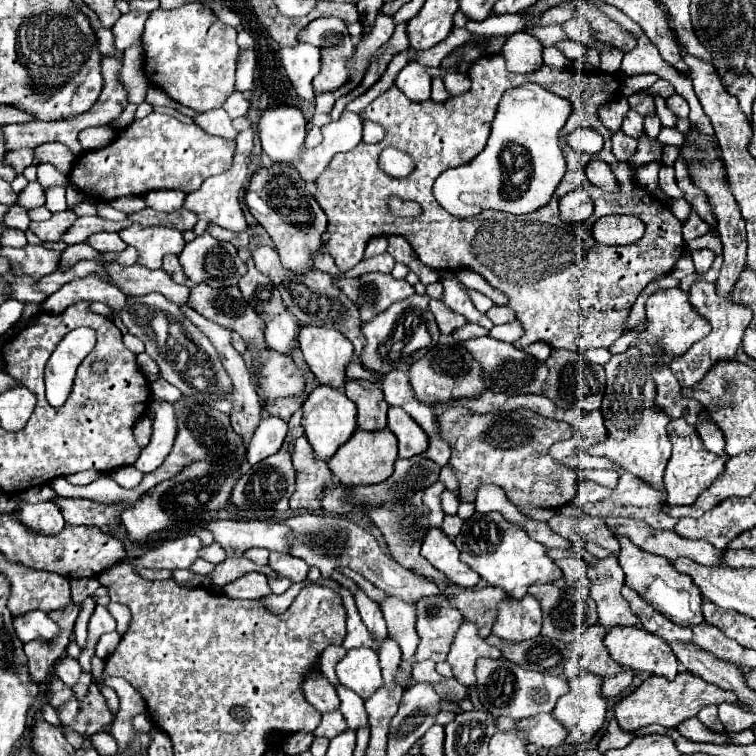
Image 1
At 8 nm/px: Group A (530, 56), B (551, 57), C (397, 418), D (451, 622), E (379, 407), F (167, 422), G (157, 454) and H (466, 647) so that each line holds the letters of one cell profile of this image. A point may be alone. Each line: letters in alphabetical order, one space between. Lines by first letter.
A
B
C
D
E
F G
H

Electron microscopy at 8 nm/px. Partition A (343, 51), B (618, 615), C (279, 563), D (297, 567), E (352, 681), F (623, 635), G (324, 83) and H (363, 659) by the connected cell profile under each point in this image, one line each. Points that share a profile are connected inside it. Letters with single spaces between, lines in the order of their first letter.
A G
B
C D
E H
F

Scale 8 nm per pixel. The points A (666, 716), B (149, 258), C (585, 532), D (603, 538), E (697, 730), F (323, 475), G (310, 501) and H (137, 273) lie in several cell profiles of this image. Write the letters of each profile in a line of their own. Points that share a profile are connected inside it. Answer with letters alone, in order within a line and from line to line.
A
B
C D
E
F G
H

